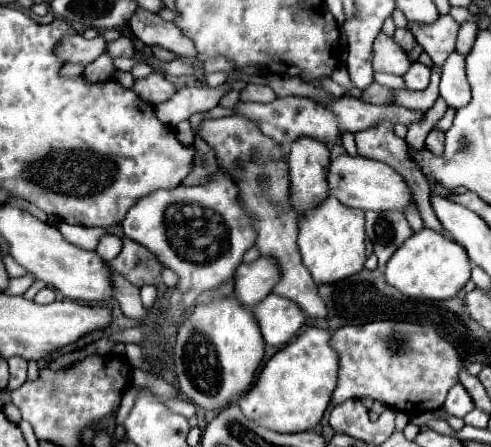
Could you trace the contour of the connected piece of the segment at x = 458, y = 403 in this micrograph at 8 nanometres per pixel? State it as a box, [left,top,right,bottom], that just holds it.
[443,383,475,417]

